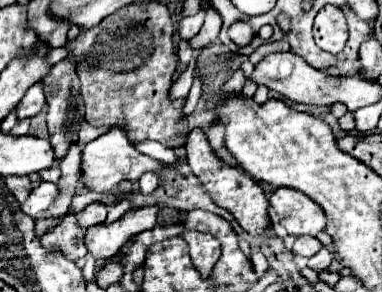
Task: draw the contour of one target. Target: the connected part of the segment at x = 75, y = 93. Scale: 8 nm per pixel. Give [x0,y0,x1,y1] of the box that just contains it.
[42,56,84,160]

